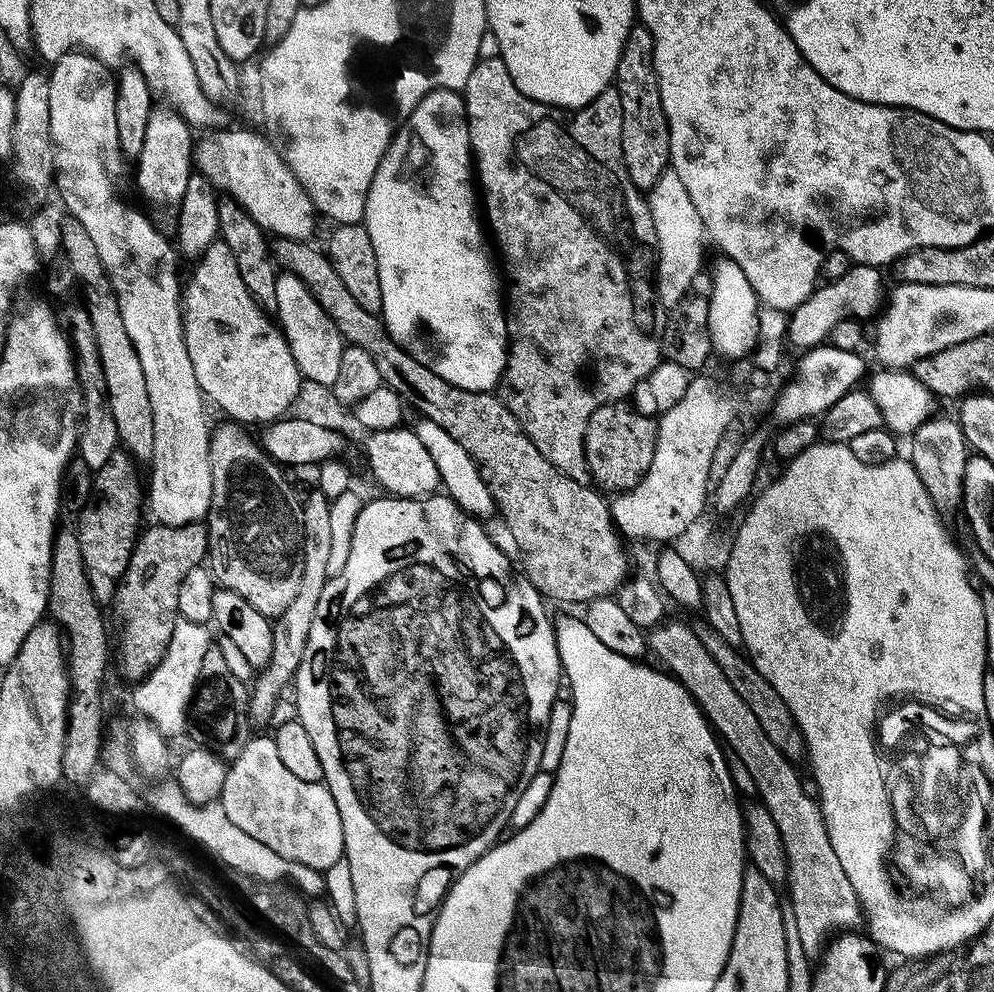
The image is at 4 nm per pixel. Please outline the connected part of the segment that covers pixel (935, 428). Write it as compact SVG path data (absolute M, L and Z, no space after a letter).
M933 415L931 420L922 422L922 426L912 433L912 456L910 463L922 480L930 502L936 507L937 513L961 511L964 502L964 475L966 462L970 455L968 440L962 434L959 419L948 416Z

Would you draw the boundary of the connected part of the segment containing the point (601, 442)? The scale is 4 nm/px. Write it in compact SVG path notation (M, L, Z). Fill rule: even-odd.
M627 399L598 406L586 422L584 457L591 483L605 493L623 494L643 478L654 462L657 421L642 414ZM608 491L608 492L607 492Z

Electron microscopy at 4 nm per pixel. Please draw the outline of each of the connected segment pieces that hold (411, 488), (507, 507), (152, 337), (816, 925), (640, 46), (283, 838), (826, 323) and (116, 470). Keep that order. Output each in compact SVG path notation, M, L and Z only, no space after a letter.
M394 427L372 432L368 444L363 445L362 452L368 455L368 468L372 476L385 488L389 497L418 499L431 496L441 487L438 469L430 458L429 451L422 446L418 434L411 427Z
M273 239L270 244L272 259L283 271L302 278L302 282L314 298L318 298L318 306L330 314L334 326L338 326L345 341L366 350L370 358L374 358L374 366L378 366L381 381L401 397L409 405L417 408L419 415L430 422L437 423L446 433L462 446L473 459L490 494L493 495L495 511L504 519L516 548L520 551L520 564L524 567L523 579L530 581L540 591L545 601L557 600L560 604L577 604L583 606L591 600L603 596L612 596L616 589L629 579L628 552L624 549L625 541L616 530L612 521L612 510L609 501L595 487L574 482L574 478L566 478L538 451L538 446L526 438L522 426L510 414L508 407L500 400L499 395L492 392L475 392L454 386L446 382L446 378L438 378L430 366L418 362L414 354L397 342L388 333L383 319L377 313L364 309L346 290L342 278L338 278L338 270L330 262L327 251L315 248L315 243L303 240Z
M73 50L62 54L51 65L52 72L47 73L49 82L49 108L50 108L50 138L53 142L53 162L55 164L54 188L60 191L60 200L64 203L64 208L68 211L67 215L76 220L90 234L94 241L94 246L98 254L102 257L102 266L106 266L106 274L114 286L114 294L118 298L118 308L122 310L122 322L126 325L126 334L130 334L130 342L134 342L134 350L138 354L138 362L142 365L142 374L146 377L146 390L150 393L150 410L154 414L154 454L150 461L152 467L152 477L146 480L146 504L152 507L155 523L169 524L170 526L182 526L183 524L195 524L203 521L207 517L211 506L211 474L210 474L210 450L208 449L208 439L210 433L210 423L204 417L205 397L202 395L198 386L198 378L194 378L194 366L190 366L190 358L186 354L186 338L184 337L184 309L182 307L182 276L176 273L177 249L167 240L165 233L149 220L148 213L144 210L135 208L128 201L128 188L130 184L130 168L128 170L126 157L122 146L118 146L118 126L114 119L114 98L116 97L116 82L109 65L103 64L101 60L96 60L88 52Z
M670 620L657 624L647 633L651 655L656 655L661 660L659 663L696 699L697 706L704 712L704 717L726 745L727 751L737 755L754 778L759 803L770 810L770 818L774 818L778 834L782 836L782 846L786 850L786 886L789 887L788 896L792 899L789 901L794 910L794 922L798 922L802 950L806 950L810 958L819 957L833 934L859 929L856 928L859 924L861 927L862 909L860 899L850 886L850 878L846 878L842 865L834 855L834 846L830 846L830 834L824 825L817 797L810 792L808 796L807 790L800 785L797 765L787 760L778 746L774 746L774 742L766 738L762 725L758 723L758 718L754 718L750 706L746 706L742 697L730 687L718 662L714 662L714 658L706 654L706 646L702 646L695 629Z
M633 23L630 34L622 46L622 54L618 58L614 87L618 90L618 98L622 98L622 158L626 162L626 170L630 174L630 182L641 190L651 190L662 178L662 174L670 168L670 134L666 114L662 110L662 98L656 81L656 71L652 61L652 35L644 25Z
M253 735L242 754L228 764L219 802L226 810L226 818L230 818L238 830L250 834L250 838L258 838L262 846L270 846L270 850L282 854L282 858L302 862L302 866L310 866L319 872L344 859L342 818L330 790L323 783L294 778L294 774L282 766L282 758L278 758L278 748L271 735Z
M857 265L851 267L842 278L831 280L819 285L808 296L806 302L800 303L788 318L787 339L798 347L798 350L810 349L825 343L842 320L854 319L858 321L875 317L884 300L882 294L882 276L877 267L871 265Z
M117 450L106 458L106 466L95 469L92 493L84 503L84 509L75 517L74 531L78 546L82 546L82 562L90 590L101 606L113 603L116 585L124 577L136 538L142 531L140 504L142 508L142 476L136 473L137 461L127 452Z

